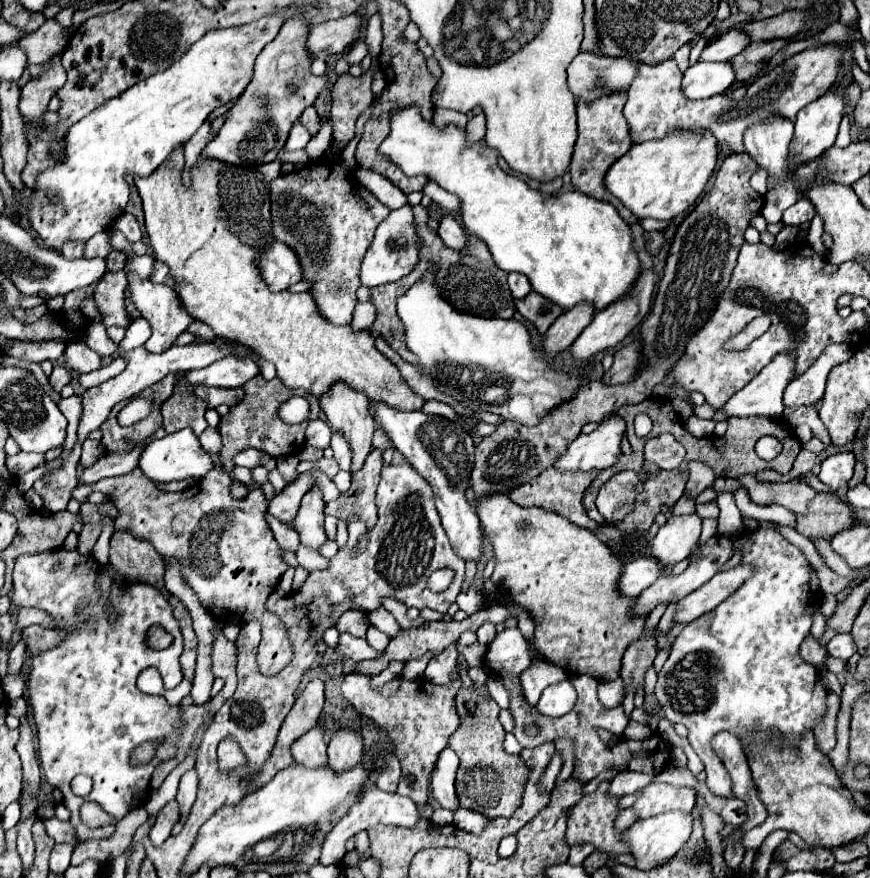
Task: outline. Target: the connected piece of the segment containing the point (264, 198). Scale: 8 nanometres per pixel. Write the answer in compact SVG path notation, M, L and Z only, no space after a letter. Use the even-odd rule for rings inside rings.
M182 149L180 153L172 153L172 157L166 159L164 165L160 165L152 175L148 177L136 177L136 187L138 187L138 193L142 197L142 207L144 207L144 221L146 221L146 233L148 233L148 239L150 239L150 247L152 247L152 253L158 261L166 263L170 267L170 277L174 279L174 291L180 295L180 303L182 307L188 311L190 317L206 323L212 327L212 331L220 337L220 339L228 339L228 341L238 341L242 345L248 345L250 349L256 349L256 353L260 353L266 361L274 363L276 365L276 373L278 373L278 379L290 387L290 389L296 389L296 387L302 387L302 389L308 389L312 395L320 397L330 383L334 381L346 381L350 383L352 387L356 389L362 389L366 391L368 399L370 401L382 401L386 405L392 405L394 409L402 409L402 411L418 411L424 403L422 397L418 397L416 393L412 393L406 385L406 381L400 377L400 371L396 369L396 365L392 365L392 361L388 361L376 347L374 347L374 337L370 335L370 331L354 331L350 329L350 325L346 327L338 327L338 325L332 325L318 309L316 301L314 301L314 295L312 293L290 293L290 291L270 291L262 273L260 273L260 267L258 267L258 261L262 257L262 253L266 249L270 249L270 245L276 241L272 237L272 215L270 215L270 183L280 177L280 161L272 161L268 165L260 165L260 167L234 167L234 165L222 165L220 161L198 161L194 167L192 167L192 187L186 189L182 185L182 179L180 179L180 173L182 173L182 167L184 167L184 157L182 157Z

